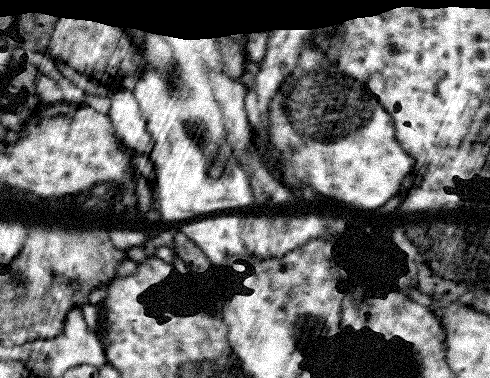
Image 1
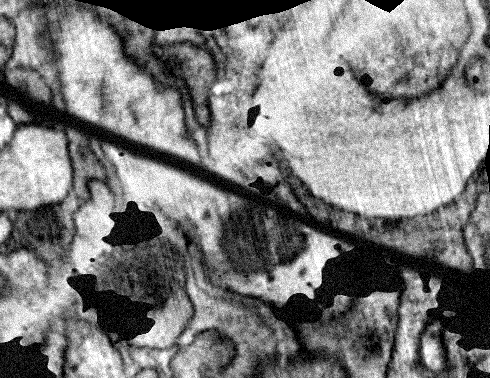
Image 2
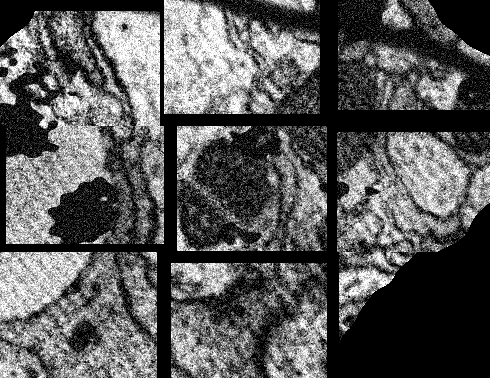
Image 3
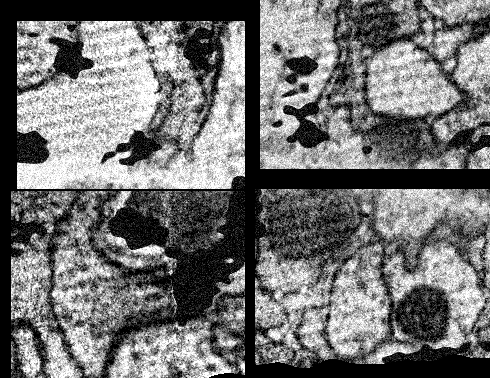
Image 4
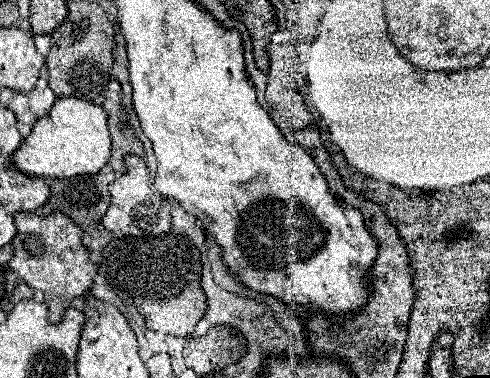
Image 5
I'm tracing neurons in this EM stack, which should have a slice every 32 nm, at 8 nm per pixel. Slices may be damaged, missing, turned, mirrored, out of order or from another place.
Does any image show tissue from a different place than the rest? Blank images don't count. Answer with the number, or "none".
1

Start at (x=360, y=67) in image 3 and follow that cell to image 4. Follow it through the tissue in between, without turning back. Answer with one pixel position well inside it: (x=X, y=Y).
(x=297, y=231)

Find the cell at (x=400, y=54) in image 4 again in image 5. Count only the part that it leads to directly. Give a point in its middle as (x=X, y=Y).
(x=72, y=140)

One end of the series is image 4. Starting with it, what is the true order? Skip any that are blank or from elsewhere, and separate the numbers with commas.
4, 3, 5, 2

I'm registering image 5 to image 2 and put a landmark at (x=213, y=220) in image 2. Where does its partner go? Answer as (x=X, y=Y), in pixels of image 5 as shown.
(x=231, y=216)

